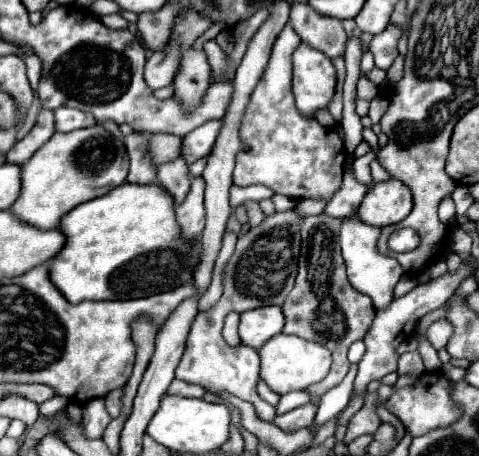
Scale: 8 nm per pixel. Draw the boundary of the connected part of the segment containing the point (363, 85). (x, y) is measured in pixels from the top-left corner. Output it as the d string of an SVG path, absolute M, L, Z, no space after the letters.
M362 75L357 83L357 95L359 98L371 101L379 94L379 89L370 80Z

